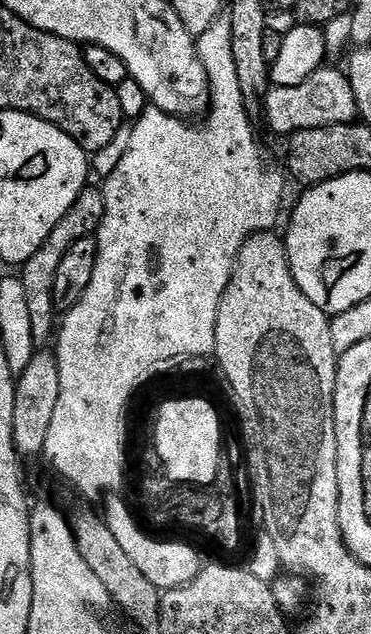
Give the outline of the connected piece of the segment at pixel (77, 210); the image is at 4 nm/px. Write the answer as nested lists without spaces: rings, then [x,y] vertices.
[[[86,186],[75,198],[71,210],[59,218],[59,226],[51,230],[51,234],[39,246],[39,250],[30,258],[20,269],[19,278],[23,282],[23,290],[27,290],[27,307],[31,313],[31,338],[35,340],[38,346],[54,339],[55,329],[59,324],[59,313],[55,302],[53,301],[53,291],[55,290],[55,274],[59,274],[59,262],[69,255],[71,246],[83,238],[93,236],[103,222],[105,213],[105,194],[100,187]]]

